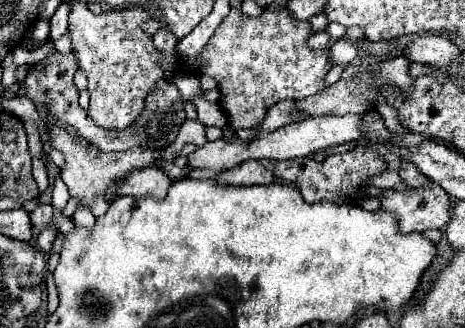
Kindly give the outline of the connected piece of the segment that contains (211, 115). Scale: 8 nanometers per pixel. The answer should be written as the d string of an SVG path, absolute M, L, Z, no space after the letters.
M202 94L192 98L194 106L196 106L196 112L198 112L198 120L202 120L206 126L218 126L218 128L224 128L228 124L228 118L226 114L218 108L218 104L212 104L208 102Z

